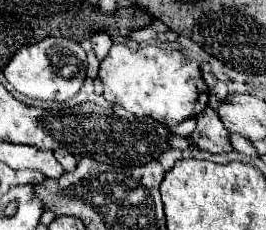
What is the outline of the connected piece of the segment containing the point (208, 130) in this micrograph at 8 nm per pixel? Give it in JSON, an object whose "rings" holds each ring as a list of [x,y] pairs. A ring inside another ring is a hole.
{"rings":[[[211,107],[199,115],[197,129],[187,139],[193,143],[193,147],[209,153],[223,153],[233,149],[229,145],[229,131],[221,125],[221,121],[217,121],[217,115]]]}

